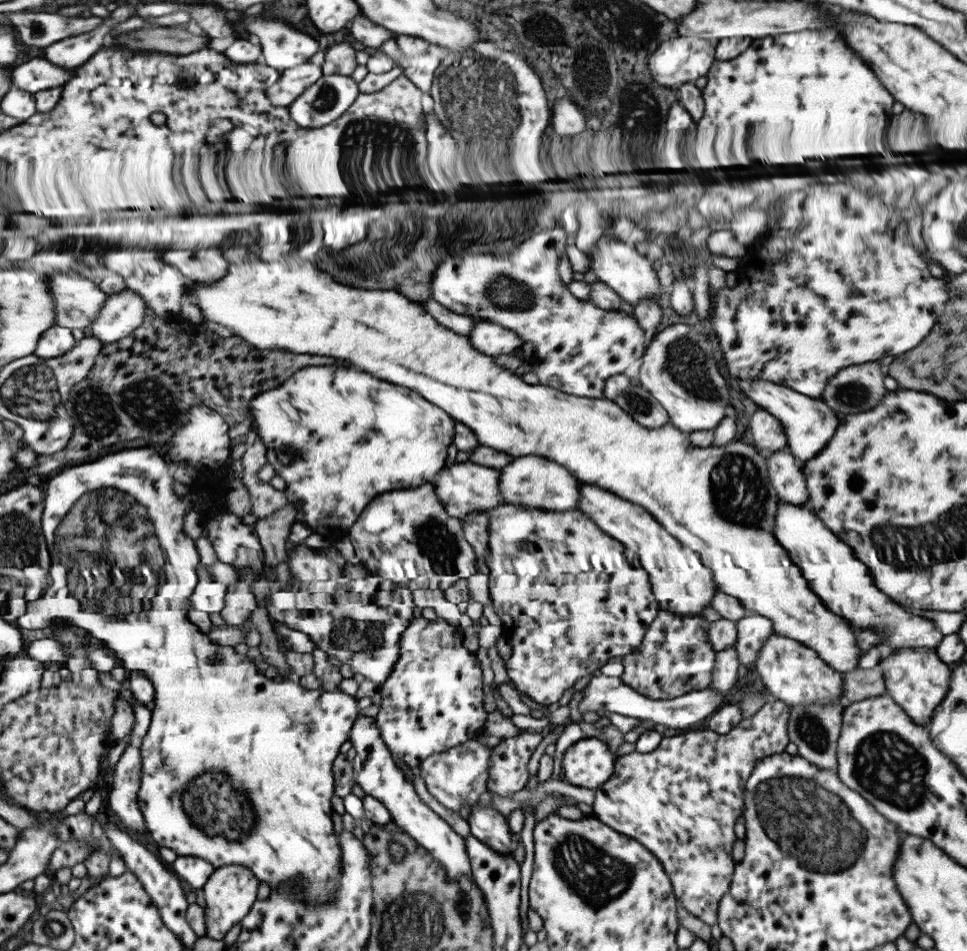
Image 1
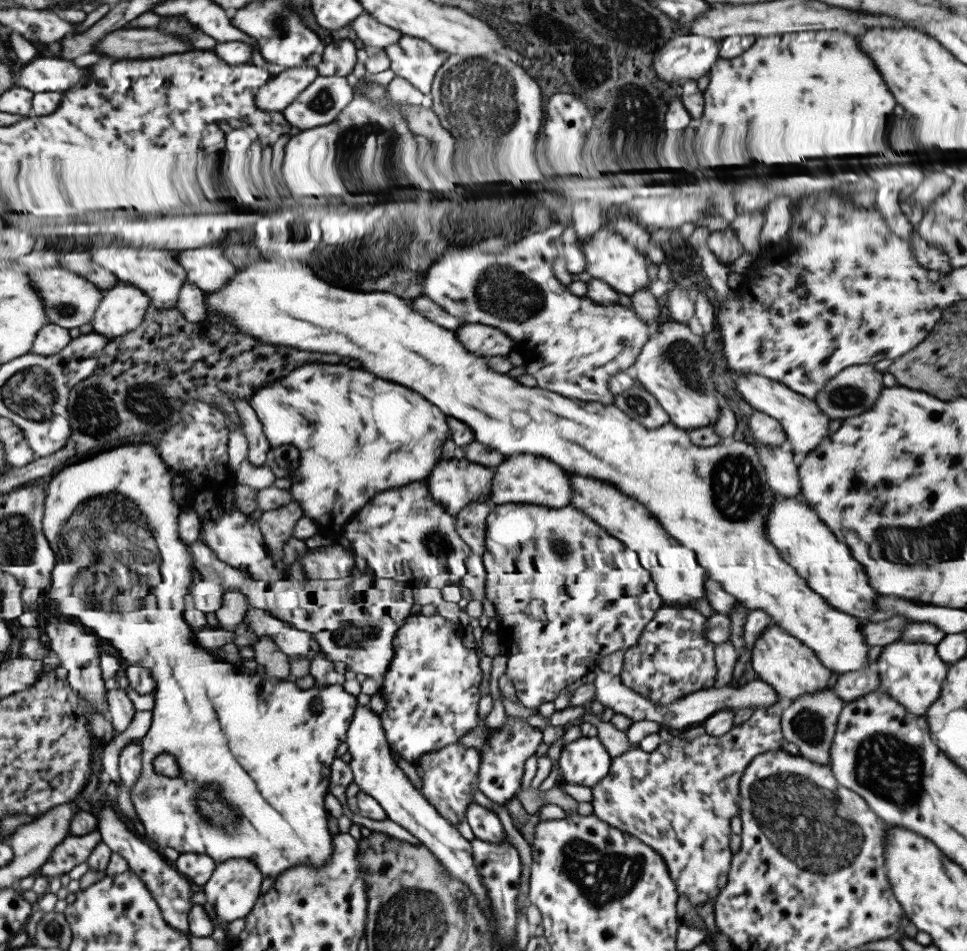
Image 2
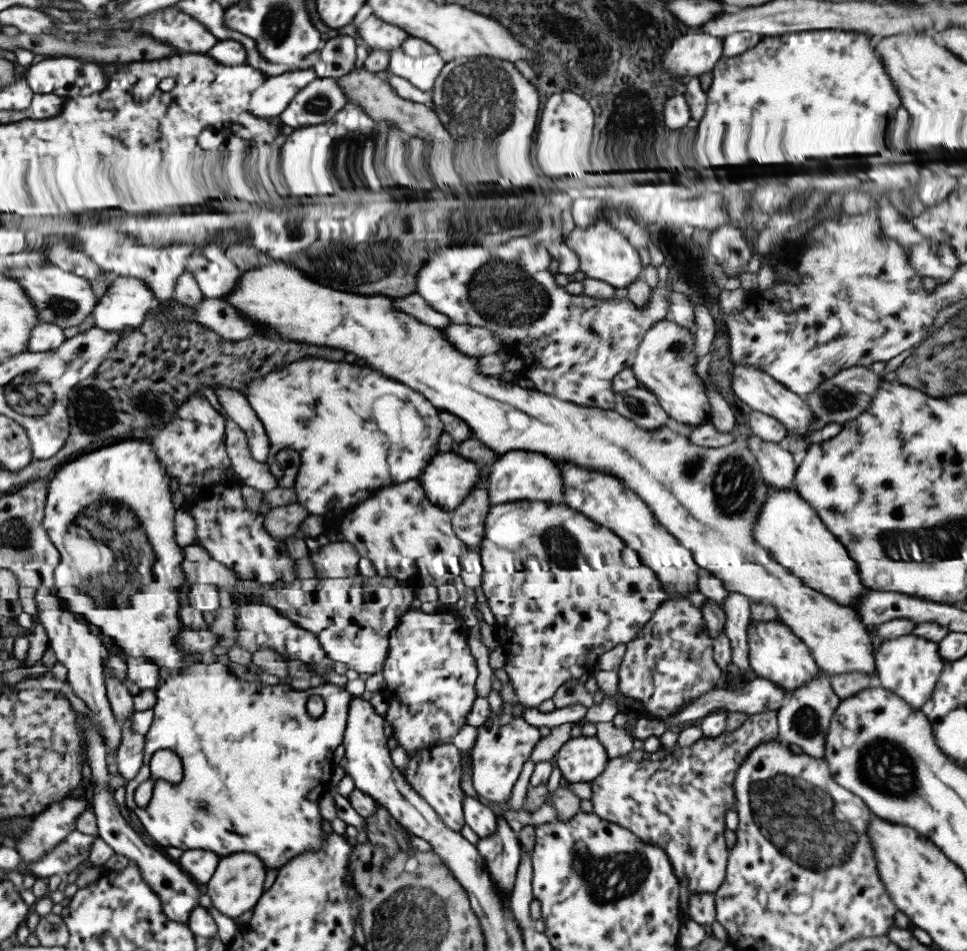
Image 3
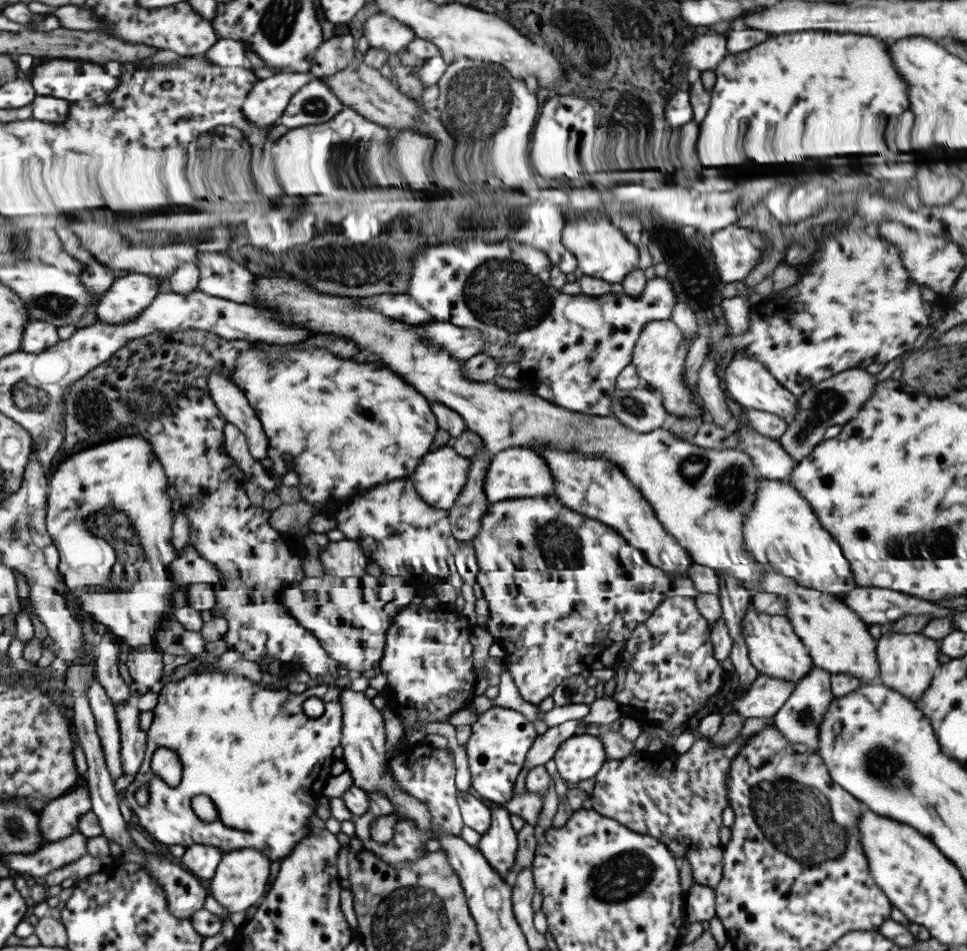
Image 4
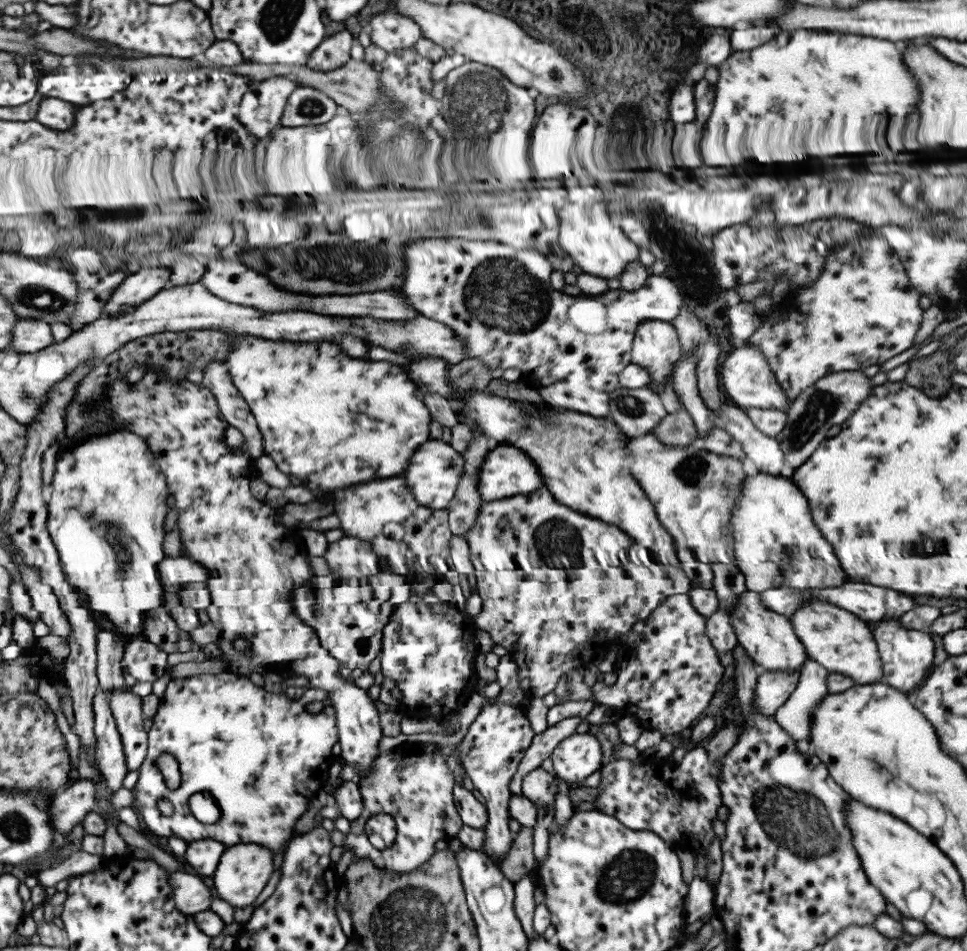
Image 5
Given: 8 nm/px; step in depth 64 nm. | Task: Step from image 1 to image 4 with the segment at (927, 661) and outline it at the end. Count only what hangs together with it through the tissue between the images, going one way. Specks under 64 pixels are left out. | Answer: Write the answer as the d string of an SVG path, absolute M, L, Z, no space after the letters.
M887 624L881 626L880 636L876 640L875 654L881 684L899 692L901 696L908 698L911 703L915 703L917 698L921 698L921 694L927 690L931 678L939 670L935 641L920 632L901 634L901 632L889 630Z

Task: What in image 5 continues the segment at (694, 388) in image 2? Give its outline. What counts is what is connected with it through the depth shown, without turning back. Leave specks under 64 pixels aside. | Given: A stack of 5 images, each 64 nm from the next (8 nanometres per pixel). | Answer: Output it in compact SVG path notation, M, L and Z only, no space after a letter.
M641 320L637 322L635 334L633 334L633 342L631 344L630 363L633 366L640 367L650 379L651 387L661 389L663 384L667 382L668 377L672 376L673 363L681 356L681 347L677 338L677 333L673 325L662 320Z

